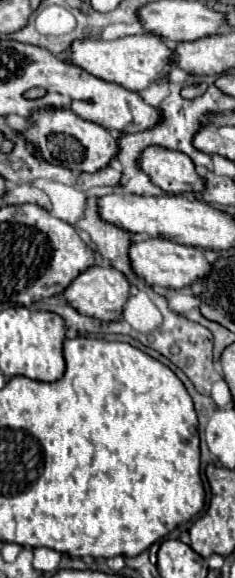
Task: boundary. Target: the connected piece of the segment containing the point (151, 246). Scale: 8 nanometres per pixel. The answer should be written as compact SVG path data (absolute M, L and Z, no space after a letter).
M148 239L140 243L132 243L128 257L136 277L144 279L148 285L158 285L166 289L182 289L190 285L192 281L196 281L198 277L206 275L210 269L210 263L204 259L204 255L198 249L178 245L166 239Z

